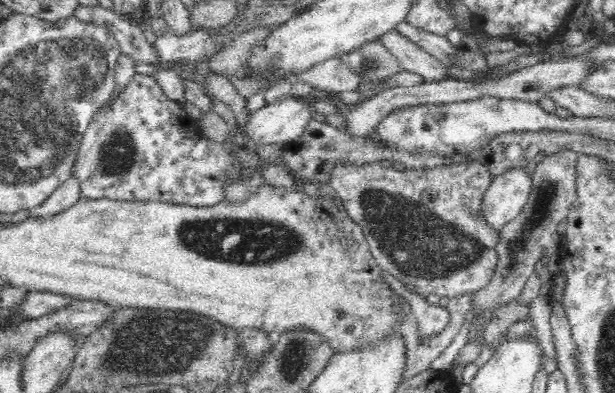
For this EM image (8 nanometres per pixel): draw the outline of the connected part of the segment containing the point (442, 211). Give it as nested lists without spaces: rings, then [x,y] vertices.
[[[473,158],[453,162],[451,164],[434,165],[433,167],[406,167],[405,169],[395,169],[393,166],[385,167],[381,162],[369,162],[366,164],[337,162],[328,173],[328,183],[331,185],[338,197],[338,202],[343,209],[347,211],[349,217],[352,217],[363,228],[366,241],[370,245],[370,250],[381,269],[385,269],[388,273],[397,277],[405,285],[415,287],[419,295],[427,297],[430,293],[435,293],[439,297],[448,297],[453,300],[455,297],[461,297],[465,294],[473,295],[480,289],[489,285],[496,272],[499,259],[499,245],[504,241],[505,236],[501,228],[495,228],[488,217],[483,213],[483,205],[485,201],[485,193],[489,189],[493,181],[493,174],[489,171],[487,165]]]

